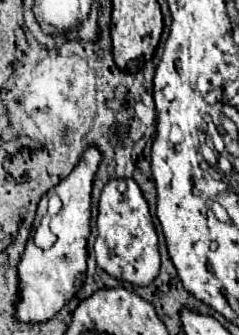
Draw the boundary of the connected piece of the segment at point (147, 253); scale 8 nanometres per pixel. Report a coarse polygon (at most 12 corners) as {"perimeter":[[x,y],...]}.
{"perimeter":[[134,179],[100,197],[94,251],[118,281],[150,285],[158,235]]}

